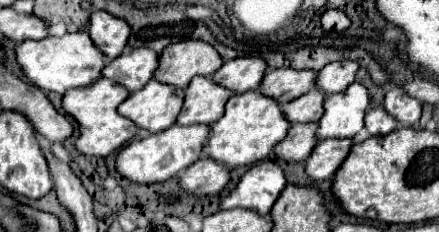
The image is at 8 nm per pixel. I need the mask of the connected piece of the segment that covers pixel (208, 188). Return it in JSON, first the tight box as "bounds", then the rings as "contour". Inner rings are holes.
{"bounds":[180,160,230,196],"contour":[[[196,160],[186,172],[180,174],[180,184],[196,196],[218,194],[230,182],[230,168],[216,164],[216,160]]]}

